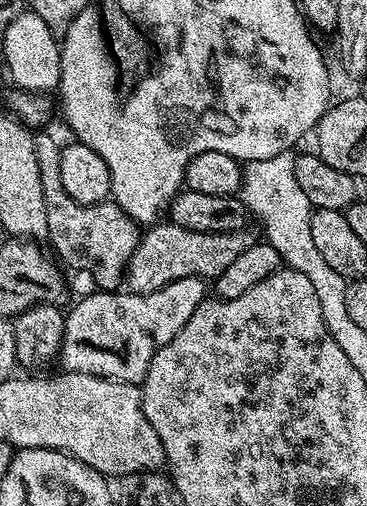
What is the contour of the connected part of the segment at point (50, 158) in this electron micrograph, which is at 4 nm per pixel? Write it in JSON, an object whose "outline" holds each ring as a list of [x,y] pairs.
{"outline":[[[36,136],[34,154],[38,157],[38,171],[42,174],[42,194],[46,198],[47,239],[56,247],[55,255],[65,265],[85,272],[100,290],[116,290],[125,283],[128,263],[140,244],[141,225],[130,219],[114,202],[79,204],[66,194],[62,186],[61,141],[52,136]]]}

